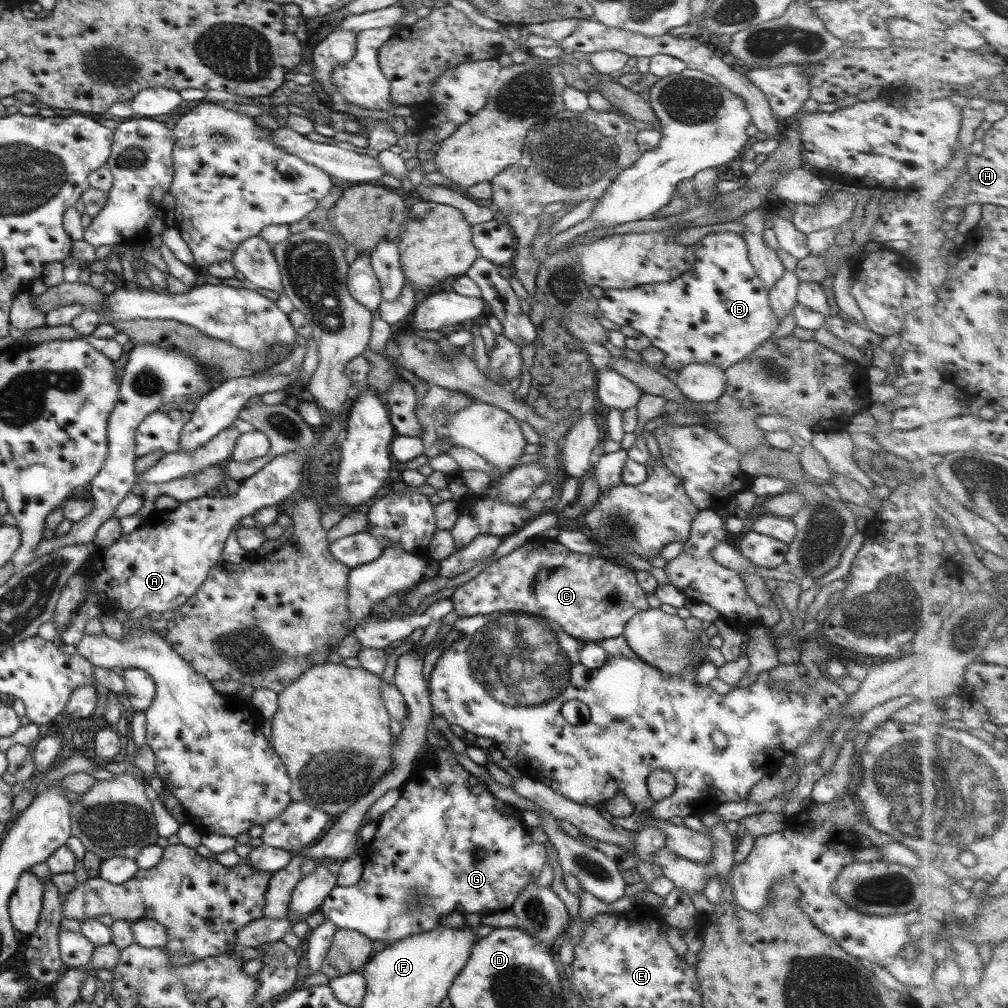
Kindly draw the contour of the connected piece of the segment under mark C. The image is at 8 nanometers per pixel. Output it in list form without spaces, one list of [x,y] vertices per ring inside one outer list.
[[[538,537],[531,538],[523,545],[490,563],[474,578],[457,585],[448,598],[458,617],[487,615],[492,612],[521,611],[525,614],[545,617],[561,627],[565,634],[580,642],[607,640],[623,632],[625,623],[631,616],[647,610],[647,593],[636,581],[634,570],[624,563],[612,562],[604,555],[577,554],[557,543],[556,540]]]

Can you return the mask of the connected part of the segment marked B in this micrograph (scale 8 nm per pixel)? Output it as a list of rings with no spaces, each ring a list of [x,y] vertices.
[[[711,232],[694,245],[693,268],[667,284],[641,288],[609,288],[596,300],[603,318],[617,326],[629,326],[665,354],[661,364],[678,370],[691,363],[715,364],[725,370],[743,360],[777,329],[767,293],[748,259],[741,235]]]

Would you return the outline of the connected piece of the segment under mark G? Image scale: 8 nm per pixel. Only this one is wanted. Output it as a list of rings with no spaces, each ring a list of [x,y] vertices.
[[[430,749],[429,758],[418,759],[411,776],[399,789],[399,801],[376,822],[372,839],[361,853],[364,867],[357,884],[333,887],[317,908],[339,929],[349,930],[386,944],[437,928],[438,920],[453,911],[489,916],[510,910],[517,894],[534,882],[546,853],[542,844],[531,841],[520,811],[495,799],[483,782],[467,772],[455,756],[444,749]]]

